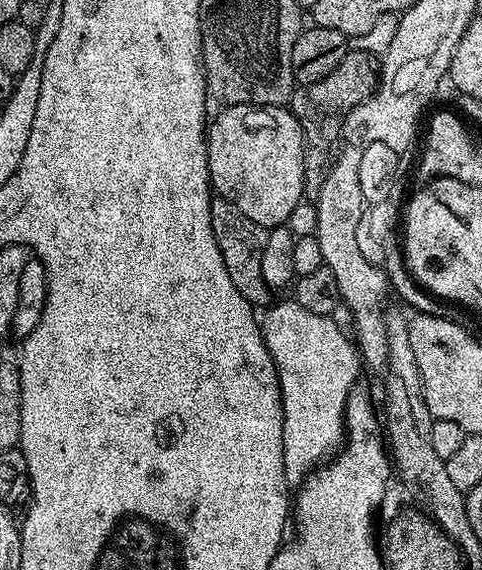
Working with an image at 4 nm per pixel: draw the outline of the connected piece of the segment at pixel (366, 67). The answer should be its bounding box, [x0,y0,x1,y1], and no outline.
[290,50,378,198]

